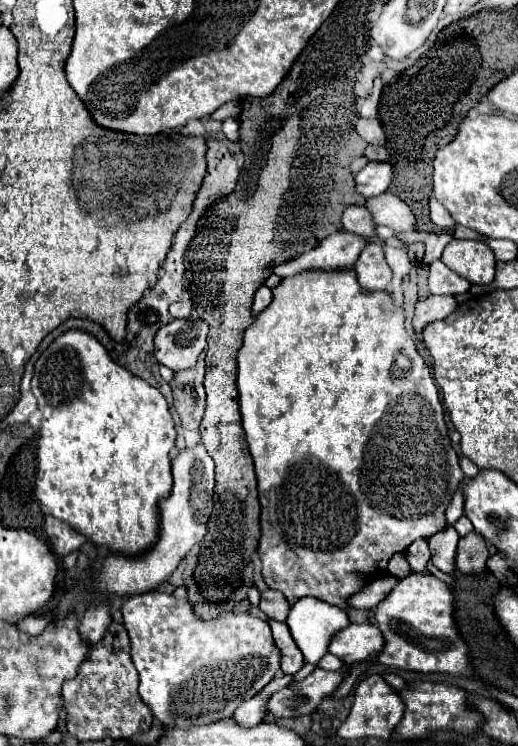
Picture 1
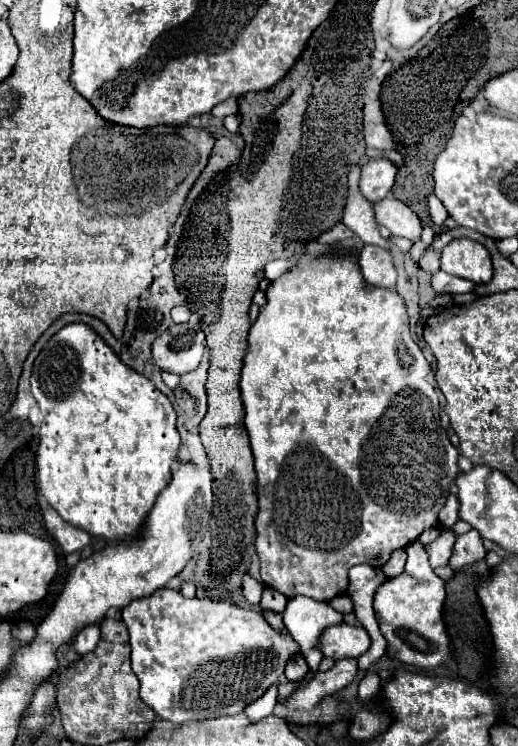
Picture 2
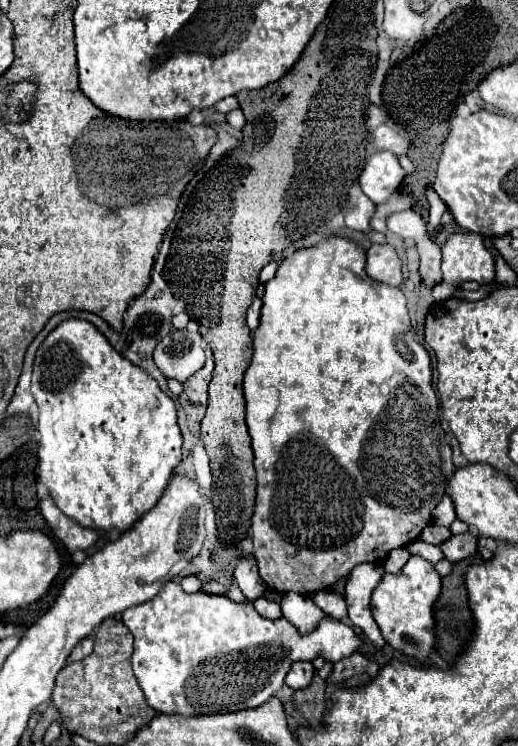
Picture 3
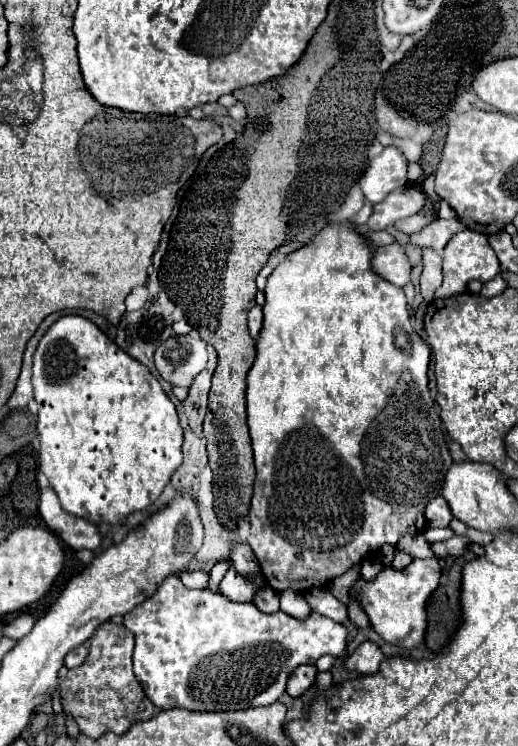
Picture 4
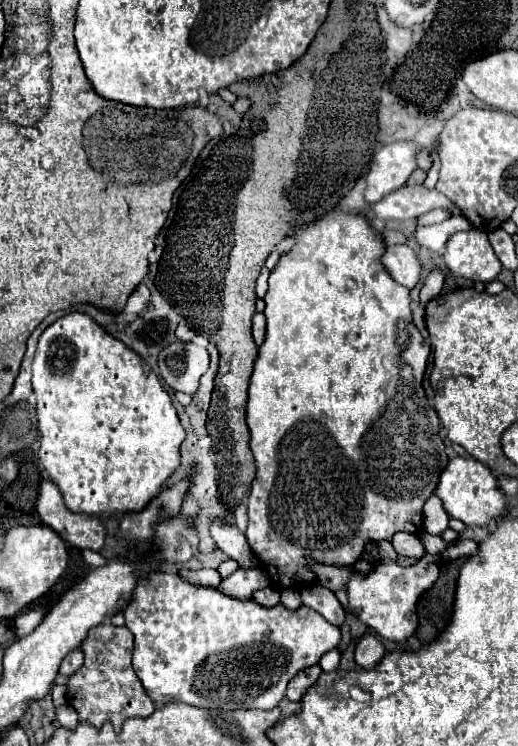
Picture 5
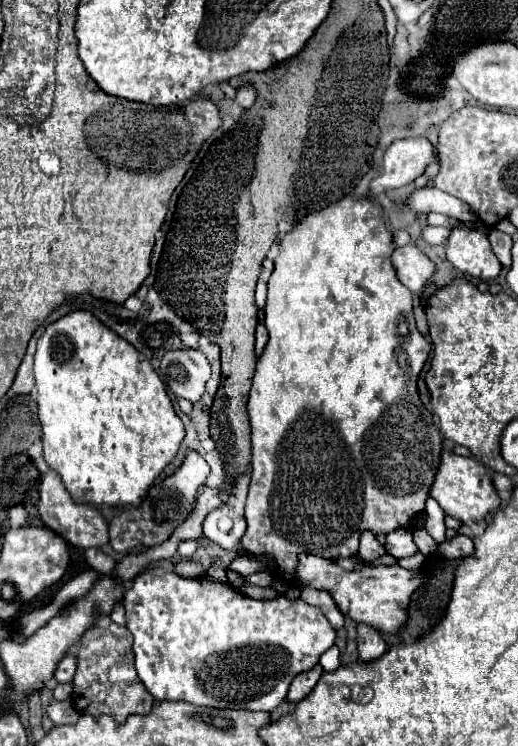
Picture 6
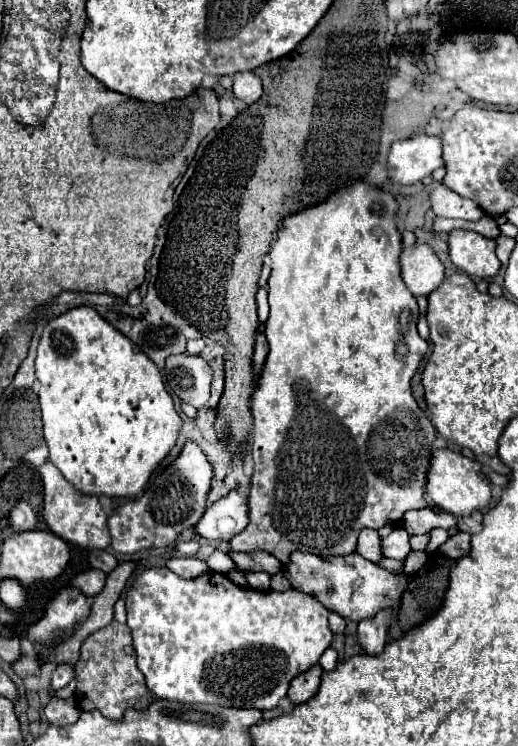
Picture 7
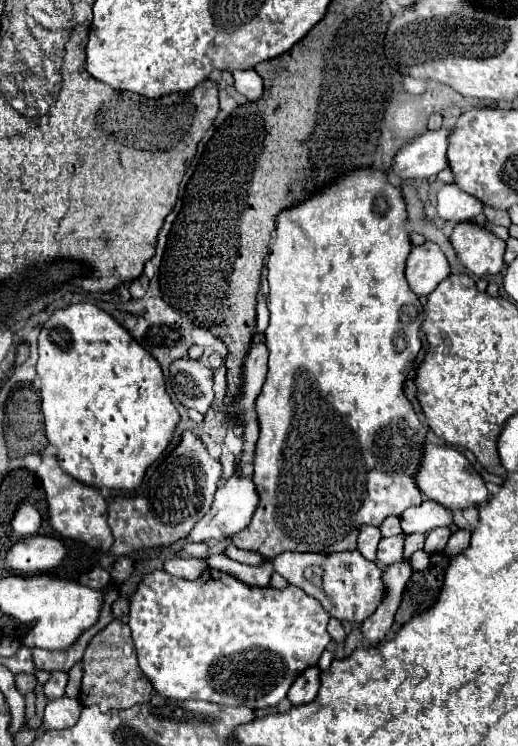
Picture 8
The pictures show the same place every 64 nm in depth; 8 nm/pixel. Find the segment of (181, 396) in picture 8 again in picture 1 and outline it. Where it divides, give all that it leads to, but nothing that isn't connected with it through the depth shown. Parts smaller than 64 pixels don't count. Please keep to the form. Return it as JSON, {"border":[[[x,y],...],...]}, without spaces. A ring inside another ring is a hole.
{"border":[[[172,320],[162,326],[154,338],[156,362],[174,372],[192,368],[206,348],[206,336],[208,326],[200,320]]]}

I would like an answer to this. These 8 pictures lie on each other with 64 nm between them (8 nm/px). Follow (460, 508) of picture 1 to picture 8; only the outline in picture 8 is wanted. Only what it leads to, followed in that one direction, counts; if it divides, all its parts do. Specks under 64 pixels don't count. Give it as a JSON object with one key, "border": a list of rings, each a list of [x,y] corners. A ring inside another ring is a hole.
{"border":[[[434,528],[426,534],[426,546],[424,552],[426,554],[436,554],[436,552],[444,552],[446,544],[450,538],[450,530],[448,528]]]}

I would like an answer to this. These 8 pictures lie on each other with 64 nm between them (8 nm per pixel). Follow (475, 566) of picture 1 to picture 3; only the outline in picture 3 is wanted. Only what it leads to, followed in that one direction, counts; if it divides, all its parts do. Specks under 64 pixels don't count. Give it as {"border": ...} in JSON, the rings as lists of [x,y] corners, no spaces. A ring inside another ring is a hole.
{"border":[[[460,534],[460,536],[452,536],[448,538],[446,542],[440,544],[440,550],[444,552],[444,556],[450,560],[450,562],[460,562],[462,558],[468,558],[470,554],[476,552],[476,546],[478,546],[478,540],[474,534]]]}

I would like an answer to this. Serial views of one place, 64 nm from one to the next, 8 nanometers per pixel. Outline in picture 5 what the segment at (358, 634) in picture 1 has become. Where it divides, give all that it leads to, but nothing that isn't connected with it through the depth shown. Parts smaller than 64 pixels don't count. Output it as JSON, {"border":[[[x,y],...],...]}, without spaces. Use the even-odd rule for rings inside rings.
{"border":[[[158,570],[140,576],[124,616],[126,628],[134,634],[134,670],[146,694],[158,706],[184,702],[208,710],[272,710],[286,696],[286,686],[292,676],[318,664],[320,656],[336,648],[340,642],[340,628],[328,624],[320,612],[314,612],[308,606],[288,610],[280,602],[274,608],[266,608],[254,600],[238,600],[218,588],[194,586],[178,574]]]}

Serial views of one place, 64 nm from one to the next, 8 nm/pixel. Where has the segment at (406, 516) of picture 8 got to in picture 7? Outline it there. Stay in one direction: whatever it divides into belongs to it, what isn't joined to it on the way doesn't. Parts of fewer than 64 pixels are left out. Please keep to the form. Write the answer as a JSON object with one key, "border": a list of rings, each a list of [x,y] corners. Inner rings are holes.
{"border":[[[432,506],[420,508],[420,510],[408,510],[400,522],[402,528],[406,528],[408,534],[428,534],[434,528],[450,530],[456,526],[456,516],[444,510],[434,510]]]}

